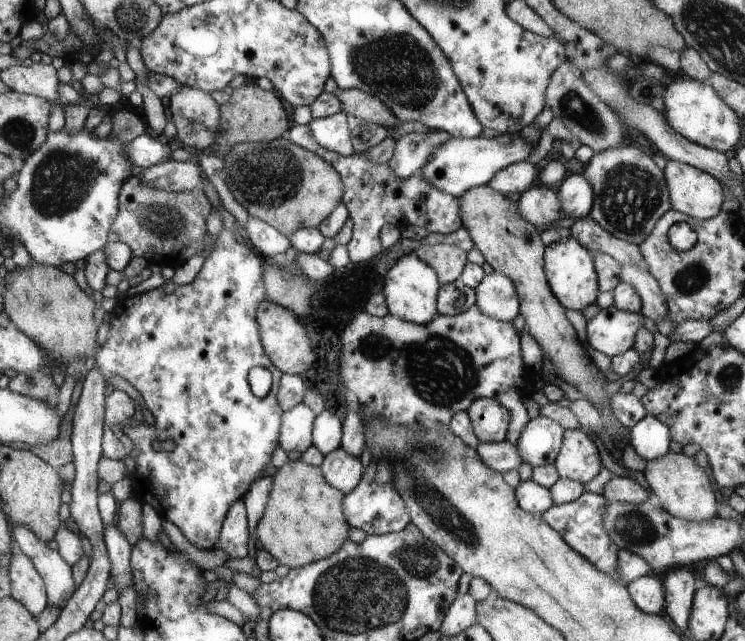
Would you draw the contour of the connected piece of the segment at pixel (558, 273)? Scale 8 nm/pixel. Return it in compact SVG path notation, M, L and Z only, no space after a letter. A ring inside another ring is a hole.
M569 236L566 240L554 242L545 247L544 252L545 272L552 291L566 310L582 312L584 308L595 303L599 295L596 269L594 266L593 253L589 251L575 238Z

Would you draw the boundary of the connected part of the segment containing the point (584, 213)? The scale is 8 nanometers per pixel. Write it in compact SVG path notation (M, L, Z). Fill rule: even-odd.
M582 173L564 178L558 188L558 198L564 218L588 217L594 211L594 188Z

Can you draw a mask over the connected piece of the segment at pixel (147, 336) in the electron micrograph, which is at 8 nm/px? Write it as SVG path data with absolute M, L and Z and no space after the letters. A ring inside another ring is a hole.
M223 228L193 282L178 285L168 280L155 289L112 303L109 334L91 363L106 380L106 396L114 392L110 379L120 376L140 392L154 416L154 424L141 424L140 419L134 426L124 427L134 442L135 457L129 463L132 497L150 504L163 521L172 522L199 550L217 548L220 528L230 508L262 477L278 448L278 430L285 412L276 396L283 372L265 352L258 328L258 304L265 298L262 257L248 252L232 230ZM254 366L268 368L273 376L271 389L263 398L256 397L248 383L248 372Z

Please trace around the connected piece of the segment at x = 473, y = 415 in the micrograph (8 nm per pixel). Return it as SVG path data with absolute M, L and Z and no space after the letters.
M479 398L470 404L467 413L479 442L506 441L510 415L494 398Z

